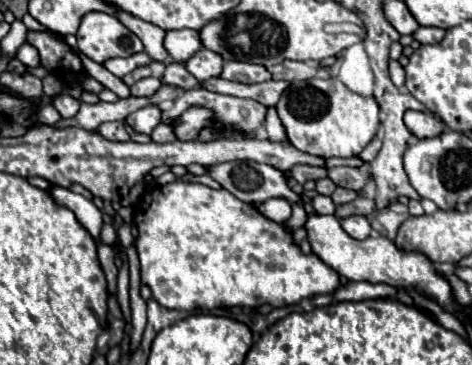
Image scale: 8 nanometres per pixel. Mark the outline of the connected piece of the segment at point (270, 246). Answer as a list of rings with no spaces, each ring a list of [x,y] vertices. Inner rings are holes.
[[[173,182],[173,184],[165,184],[165,186],[155,186],[153,192],[149,188],[141,196],[141,200],[135,208],[135,226],[139,230],[139,240],[135,242],[135,246],[139,252],[139,260],[141,260],[141,284],[147,284],[153,292],[153,298],[165,308],[211,310],[211,308],[221,308],[221,306],[261,306],[261,302],[271,304],[271,306],[289,306],[289,304],[299,304],[305,298],[315,298],[319,294],[333,294],[339,288],[339,274],[333,268],[329,268],[325,262],[321,262],[321,258],[317,258],[315,254],[305,256],[301,252],[299,244],[293,240],[291,232],[287,232],[281,224],[265,218],[257,210],[257,206],[241,202],[227,190],[213,190],[209,186],[191,184],[191,182]]]

